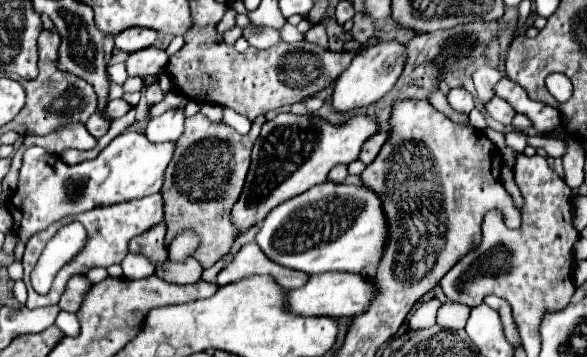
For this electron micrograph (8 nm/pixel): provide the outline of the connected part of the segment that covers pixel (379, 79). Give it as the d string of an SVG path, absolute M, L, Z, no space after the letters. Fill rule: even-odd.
M387 40L373 48L367 48L365 52L355 56L351 66L337 78L333 88L333 98L331 98L333 108L339 112L351 112L351 110L373 104L395 86L395 82L399 80L403 72L405 62L407 62L407 48L399 40Z

